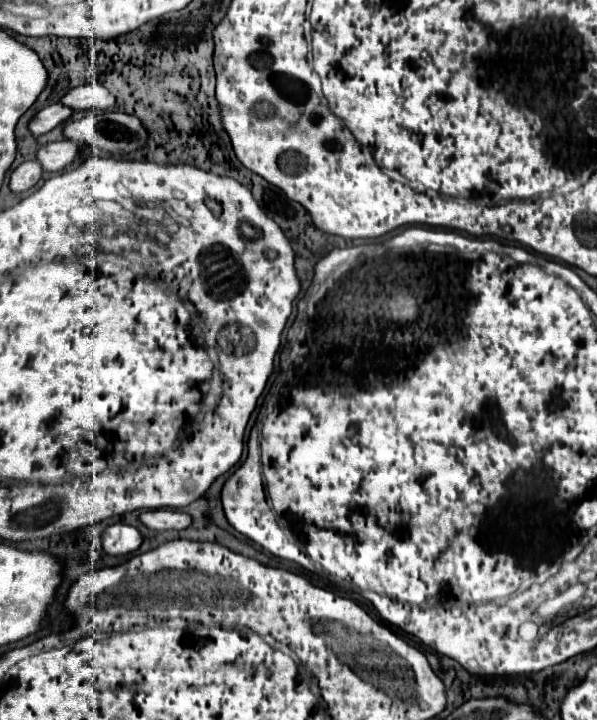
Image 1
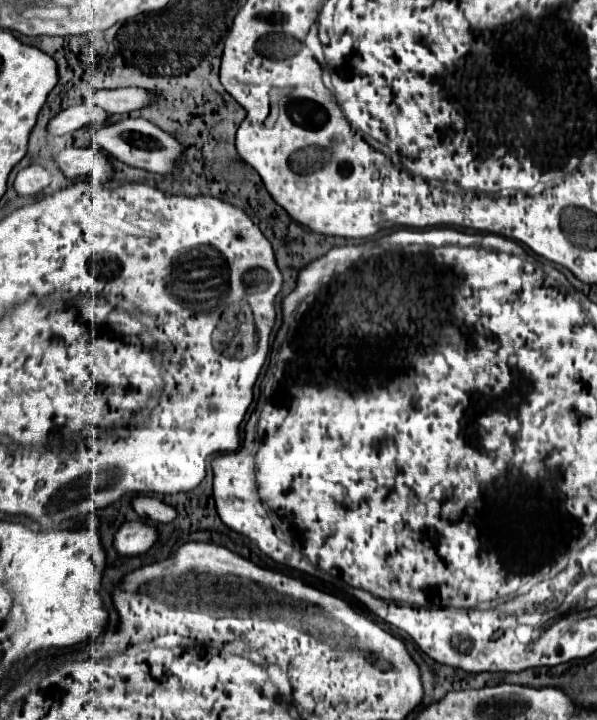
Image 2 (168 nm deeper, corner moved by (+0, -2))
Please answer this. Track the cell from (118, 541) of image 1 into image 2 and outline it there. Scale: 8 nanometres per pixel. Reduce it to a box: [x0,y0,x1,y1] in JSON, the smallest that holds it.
[114,520,156,556]

